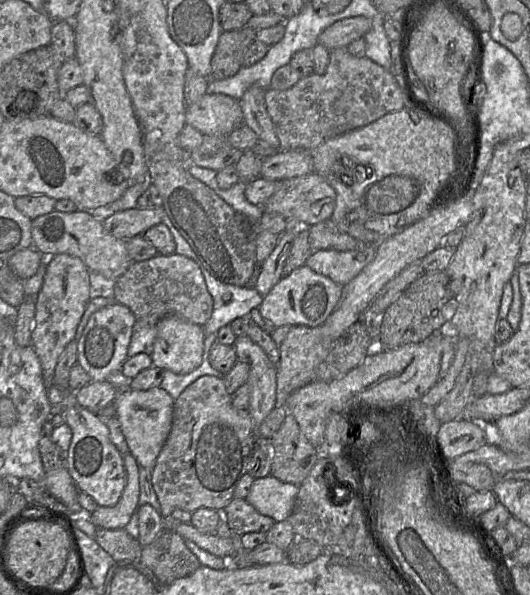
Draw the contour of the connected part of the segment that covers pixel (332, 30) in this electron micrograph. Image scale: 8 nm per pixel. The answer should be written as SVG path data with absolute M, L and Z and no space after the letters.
M363 16L338 21L319 35L317 44L328 50L346 48L350 43L363 38L371 24L371 20Z

